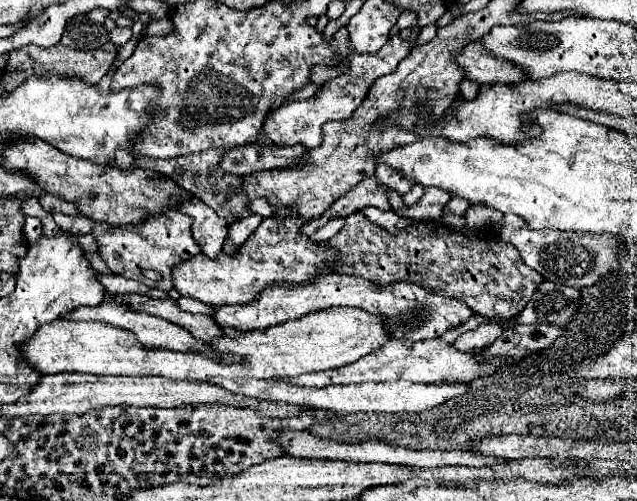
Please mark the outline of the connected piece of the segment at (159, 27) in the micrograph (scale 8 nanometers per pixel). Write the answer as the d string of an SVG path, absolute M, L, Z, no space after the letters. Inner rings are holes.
M164 18L164 20L150 20L150 24L146 24L144 30L146 30L146 34L150 34L150 36L166 36L166 34L170 34L174 28L172 28L172 22L170 22L168 18Z

